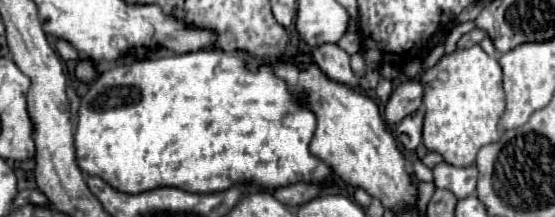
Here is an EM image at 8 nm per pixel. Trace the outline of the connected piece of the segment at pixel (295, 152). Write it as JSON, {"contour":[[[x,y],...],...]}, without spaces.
{"contour":[[[191,51],[191,53],[167,53],[159,55],[155,59],[143,59],[143,61],[131,61],[131,63],[121,63],[105,73],[89,87],[89,91],[81,99],[79,107],[79,123],[75,131],[75,147],[77,147],[77,163],[87,175],[97,175],[111,187],[123,193],[143,193],[149,189],[157,187],[179,187],[189,193],[215,193],[215,191],[225,191],[227,187],[233,187],[235,183],[245,183],[249,181],[251,185],[257,187],[267,187],[267,189],[277,189],[285,187],[291,183],[323,183],[331,179],[333,171],[331,167],[315,157],[309,149],[311,137],[315,133],[315,113],[307,107],[305,103],[305,93],[291,93],[287,89],[287,83],[279,79],[273,71],[273,63],[263,63],[257,67],[257,71],[251,71],[247,67],[247,57],[239,53],[225,53],[225,51]]]}

